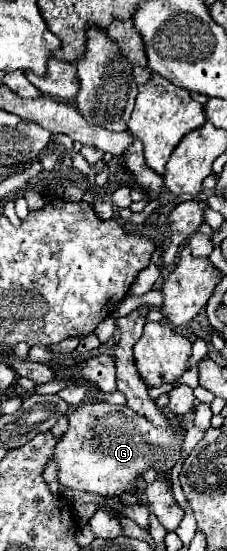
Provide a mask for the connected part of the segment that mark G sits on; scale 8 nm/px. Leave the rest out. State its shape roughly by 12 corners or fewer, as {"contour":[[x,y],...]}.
{"contour":[[83,403],[55,447],[63,487],[119,497],[171,473],[183,437]]}

